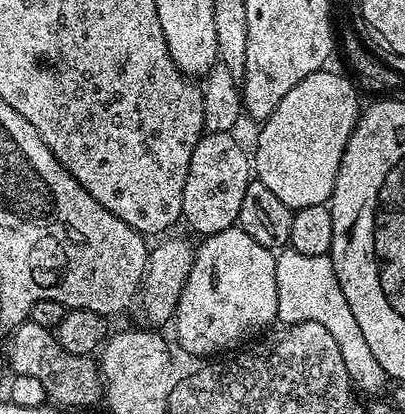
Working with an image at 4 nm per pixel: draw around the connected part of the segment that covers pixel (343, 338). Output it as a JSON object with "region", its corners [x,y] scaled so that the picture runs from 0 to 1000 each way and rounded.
{"region":[[[709,599],[681,621],[679,645],[686,775],[704,787],[746,778],[793,783],[812,802],[812,812],[832,821],[832,841],[842,841],[842,870],[852,870],[852,889],[879,944],[899,954],[941,949],[946,930],[958,930],[960,923],[956,901],[941,889],[941,879],[931,879],[931,860],[921,860],[911,829],[881,785],[872,744],[862,744],[862,725],[852,725],[842,705],[842,686],[832,676],[815,621],[805,614],[743,618],[743,609]]]}

